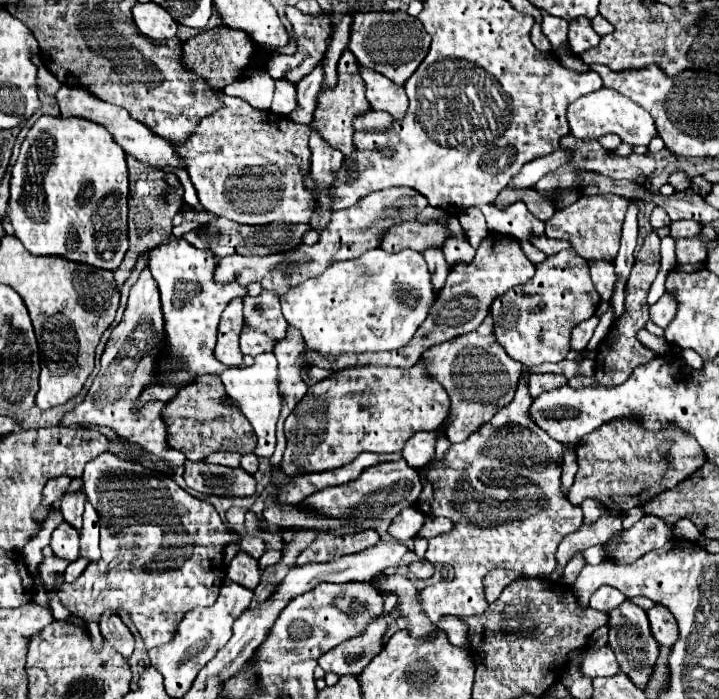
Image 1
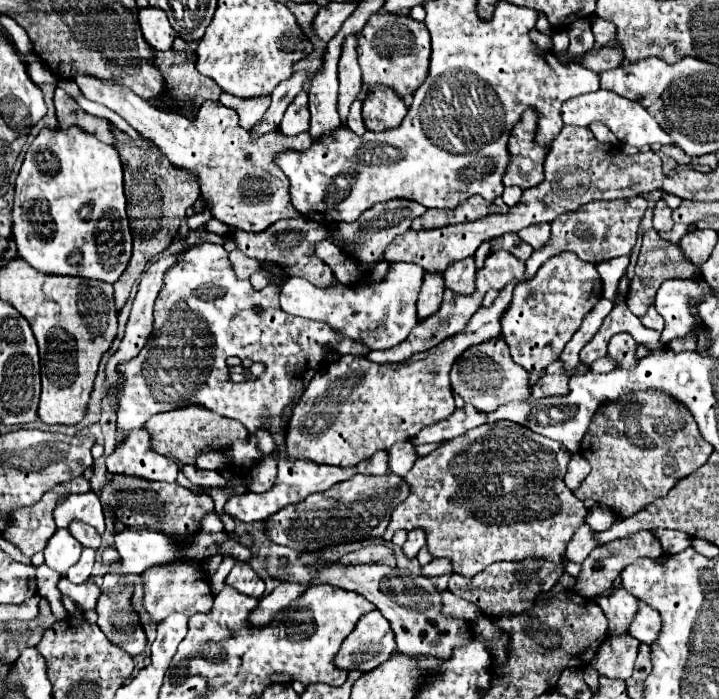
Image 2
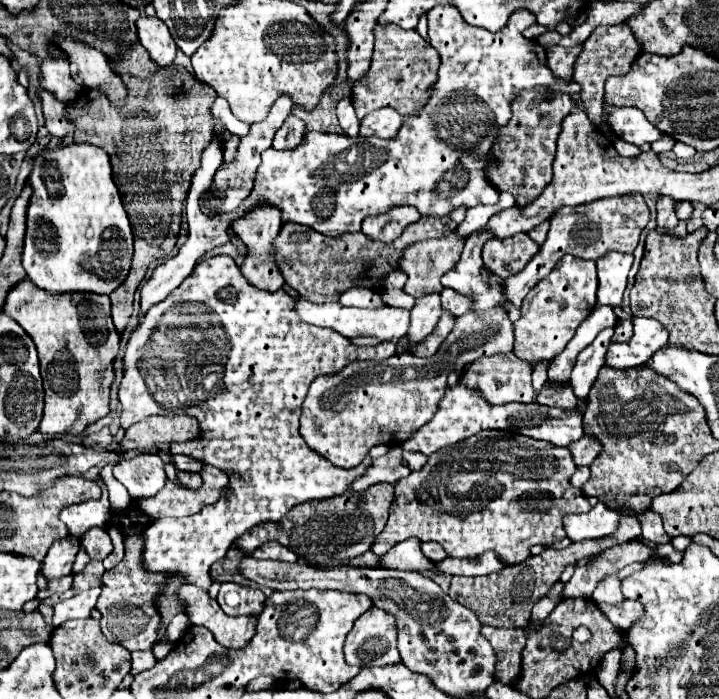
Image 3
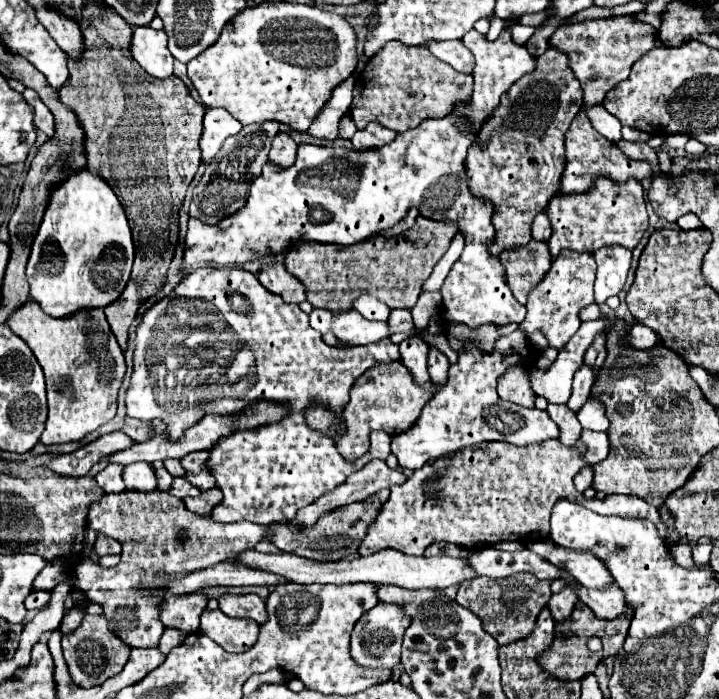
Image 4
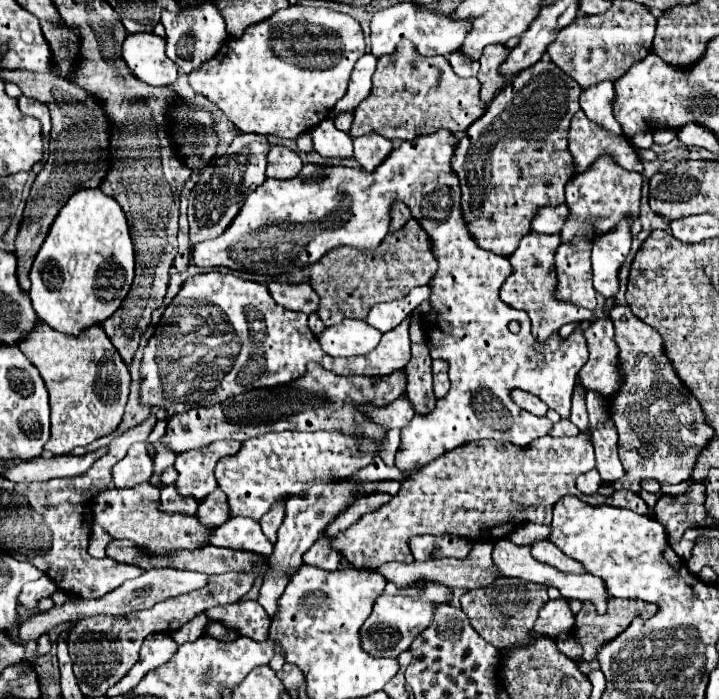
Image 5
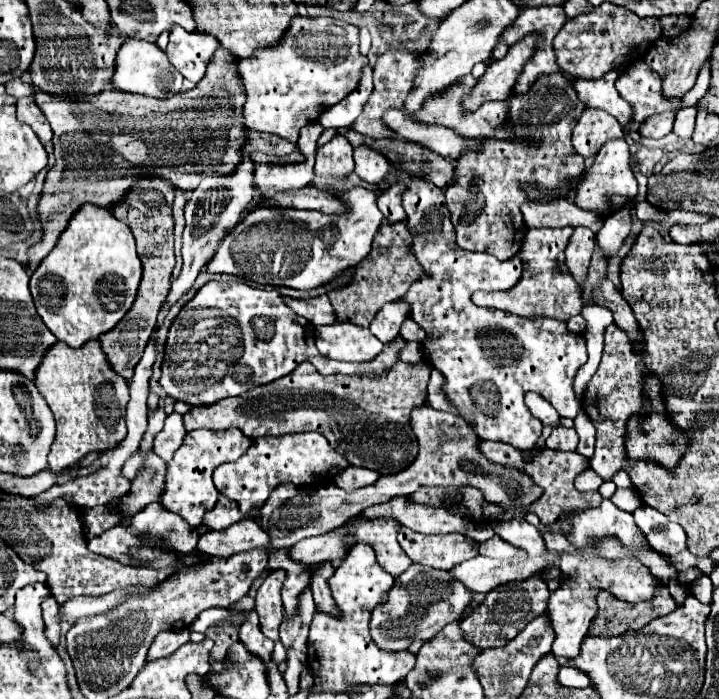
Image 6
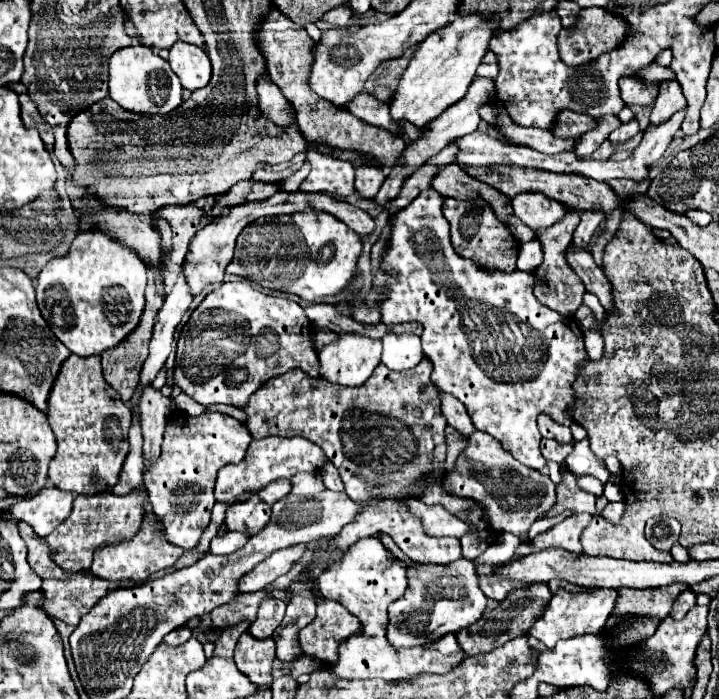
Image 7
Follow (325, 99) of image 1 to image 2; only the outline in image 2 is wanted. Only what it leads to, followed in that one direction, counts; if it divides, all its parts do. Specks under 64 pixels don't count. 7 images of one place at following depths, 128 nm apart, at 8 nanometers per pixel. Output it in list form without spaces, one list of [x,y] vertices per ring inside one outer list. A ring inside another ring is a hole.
[[[348,36],[342,48],[342,56],[338,62],[338,76],[340,76],[340,94],[338,94],[338,114],[342,120],[342,126],[346,128],[346,118],[350,104],[358,98],[362,92],[362,76],[360,66],[356,60],[356,36]]]

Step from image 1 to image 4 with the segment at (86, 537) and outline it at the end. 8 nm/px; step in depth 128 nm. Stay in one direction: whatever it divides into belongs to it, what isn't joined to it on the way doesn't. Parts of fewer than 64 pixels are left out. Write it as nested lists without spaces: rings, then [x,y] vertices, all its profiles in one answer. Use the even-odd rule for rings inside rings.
[[[108,464],[106,468],[98,472],[95,476],[95,480],[100,484],[100,488],[110,493],[120,493],[124,490],[124,482],[122,482],[122,468],[120,464]]]

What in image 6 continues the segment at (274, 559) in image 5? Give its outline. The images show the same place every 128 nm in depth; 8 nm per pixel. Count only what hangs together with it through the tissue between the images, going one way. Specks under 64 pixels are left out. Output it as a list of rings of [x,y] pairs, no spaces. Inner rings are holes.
[[[274,570],[270,572],[262,586],[258,588],[258,592],[255,597],[255,610],[260,616],[260,626],[262,626],[262,632],[274,640],[276,648],[282,650],[282,662],[286,660],[286,650],[280,642],[280,636],[278,636],[278,628],[282,624],[282,618],[284,618],[284,610],[282,610],[282,598],[281,590],[282,584],[286,580],[286,572],[284,570]]]

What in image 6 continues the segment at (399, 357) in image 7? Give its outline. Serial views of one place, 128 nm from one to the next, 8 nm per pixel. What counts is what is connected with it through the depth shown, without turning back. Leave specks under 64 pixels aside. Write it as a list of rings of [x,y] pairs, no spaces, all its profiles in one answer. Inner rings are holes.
[[[392,300],[390,304],[384,304],[376,316],[370,322],[370,330],[376,338],[380,338],[384,344],[388,340],[394,340],[394,336],[398,334],[402,322],[408,318],[410,312],[410,304],[406,300]],[[408,342],[408,346],[402,352],[402,362],[420,362],[423,359],[424,352],[420,343]]]

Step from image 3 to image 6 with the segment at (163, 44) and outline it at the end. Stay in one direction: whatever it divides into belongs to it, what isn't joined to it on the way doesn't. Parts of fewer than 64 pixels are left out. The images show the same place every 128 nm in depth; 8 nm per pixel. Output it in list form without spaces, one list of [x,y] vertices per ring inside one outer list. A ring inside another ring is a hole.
[[[130,38],[118,50],[112,84],[114,84],[114,88],[124,90],[124,92],[146,94],[146,96],[156,96],[156,98],[168,98],[168,96],[180,92],[182,76],[180,76],[180,72],[176,72],[176,68],[172,68],[172,64],[168,62],[164,50],[160,50],[158,44]]]

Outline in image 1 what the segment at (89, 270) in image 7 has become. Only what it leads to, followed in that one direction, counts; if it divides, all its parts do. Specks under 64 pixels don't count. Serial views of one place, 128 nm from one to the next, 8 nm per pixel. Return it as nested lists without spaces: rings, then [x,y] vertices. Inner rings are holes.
[[[42,114],[22,142],[12,168],[8,218],[14,234],[36,256],[64,256],[116,270],[128,250],[126,152],[112,134],[86,118]]]

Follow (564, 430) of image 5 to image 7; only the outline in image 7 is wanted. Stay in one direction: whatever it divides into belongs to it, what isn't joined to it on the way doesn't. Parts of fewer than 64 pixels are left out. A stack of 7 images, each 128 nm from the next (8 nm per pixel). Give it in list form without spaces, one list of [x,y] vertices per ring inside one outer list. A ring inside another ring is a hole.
[[[542,438],[542,454],[544,458],[548,460],[554,460],[554,462],[564,462],[566,456],[574,450],[574,442],[568,442],[568,444],[562,444],[562,442],[556,442],[556,440],[548,440],[548,438]]]

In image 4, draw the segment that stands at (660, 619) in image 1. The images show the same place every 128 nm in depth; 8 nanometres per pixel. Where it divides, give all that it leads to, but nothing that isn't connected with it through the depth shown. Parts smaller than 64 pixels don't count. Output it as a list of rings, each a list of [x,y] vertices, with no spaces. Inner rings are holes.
[[[614,584],[610,588],[604,590],[592,590],[592,588],[580,588],[578,590],[578,598],[592,608],[592,612],[604,620],[614,620],[620,614],[624,614],[626,610],[626,598],[624,592],[620,592],[620,588]]]

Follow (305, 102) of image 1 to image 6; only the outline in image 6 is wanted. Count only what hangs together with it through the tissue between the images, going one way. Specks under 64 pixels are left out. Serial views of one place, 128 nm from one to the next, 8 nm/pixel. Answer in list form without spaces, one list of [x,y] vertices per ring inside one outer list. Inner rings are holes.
[[[258,164],[256,166],[256,188],[262,194],[274,194],[282,190],[298,190],[312,182],[314,166],[300,164]]]

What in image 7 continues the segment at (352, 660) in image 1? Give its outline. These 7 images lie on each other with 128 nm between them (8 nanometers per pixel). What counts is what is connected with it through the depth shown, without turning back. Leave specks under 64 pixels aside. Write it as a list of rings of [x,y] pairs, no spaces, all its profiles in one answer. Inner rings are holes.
[[[486,552],[476,560],[456,560],[456,564],[436,566],[436,564],[418,564],[406,558],[408,564],[408,580],[414,580],[422,588],[422,600],[418,604],[390,604],[386,638],[394,648],[410,648],[420,646],[432,638],[442,638],[444,634],[456,634],[462,628],[472,626],[486,608],[486,596],[478,586],[478,564],[494,564],[494,558],[488,558]]]

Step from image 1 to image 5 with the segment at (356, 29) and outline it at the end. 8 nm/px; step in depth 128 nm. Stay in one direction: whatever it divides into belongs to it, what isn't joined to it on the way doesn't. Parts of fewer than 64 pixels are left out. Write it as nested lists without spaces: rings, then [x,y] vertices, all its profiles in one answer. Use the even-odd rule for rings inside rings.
[[[390,54],[378,58],[378,66],[372,78],[370,94],[356,106],[354,122],[350,128],[350,136],[362,136],[368,132],[380,132],[390,140],[412,140],[418,132],[434,132],[436,128],[448,128],[450,132],[464,132],[480,112],[484,112],[486,104],[480,104],[480,82],[476,78],[458,78],[450,68],[444,56],[416,56],[416,54]]]

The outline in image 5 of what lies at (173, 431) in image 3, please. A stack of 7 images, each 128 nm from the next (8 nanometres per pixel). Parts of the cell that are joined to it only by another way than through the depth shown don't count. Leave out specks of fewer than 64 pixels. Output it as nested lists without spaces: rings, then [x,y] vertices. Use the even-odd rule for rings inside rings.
[[[100,448],[82,456],[38,456],[34,460],[21,461],[10,465],[2,474],[5,478],[14,482],[34,482],[34,480],[50,480],[50,478],[62,478],[62,476],[80,476],[86,474],[86,470],[108,452],[108,448]]]

